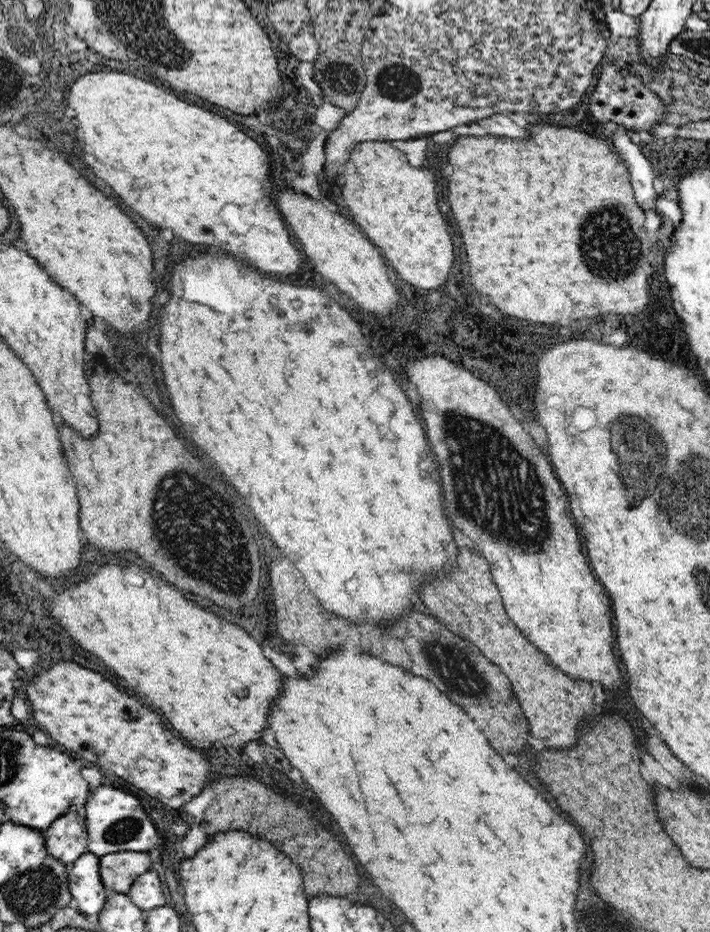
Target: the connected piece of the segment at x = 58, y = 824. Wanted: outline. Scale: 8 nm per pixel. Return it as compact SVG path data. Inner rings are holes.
M70 812L62 818L57 818L42 831L45 852L70 866L88 850L89 836L86 832L84 816L80 816L80 814Z

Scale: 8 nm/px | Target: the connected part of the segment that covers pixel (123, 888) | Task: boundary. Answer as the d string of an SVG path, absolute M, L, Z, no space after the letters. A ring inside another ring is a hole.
M122 851L100 857L100 876L105 888L127 894L132 883L152 866L149 852Z

